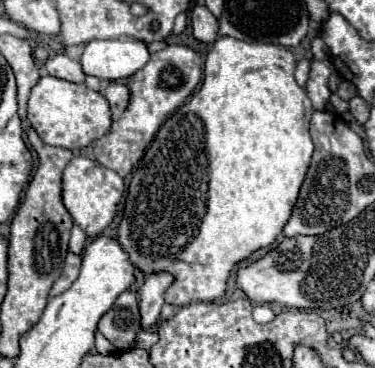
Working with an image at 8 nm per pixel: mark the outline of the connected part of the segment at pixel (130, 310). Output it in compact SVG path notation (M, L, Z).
M129 290L115 300L113 308L99 320L97 330L117 350L127 350L131 346L149 350L159 340L155 332L139 332L139 304Z

